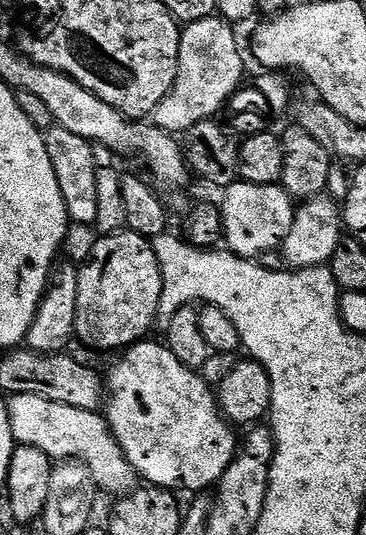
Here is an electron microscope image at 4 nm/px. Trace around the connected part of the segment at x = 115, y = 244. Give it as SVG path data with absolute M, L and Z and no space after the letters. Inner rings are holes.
M117 231L101 236L92 249L92 262L80 265L77 279L75 336L92 349L123 351L147 338L158 311L162 279L151 268L136 269L132 261L154 262L149 238L141 233Z

